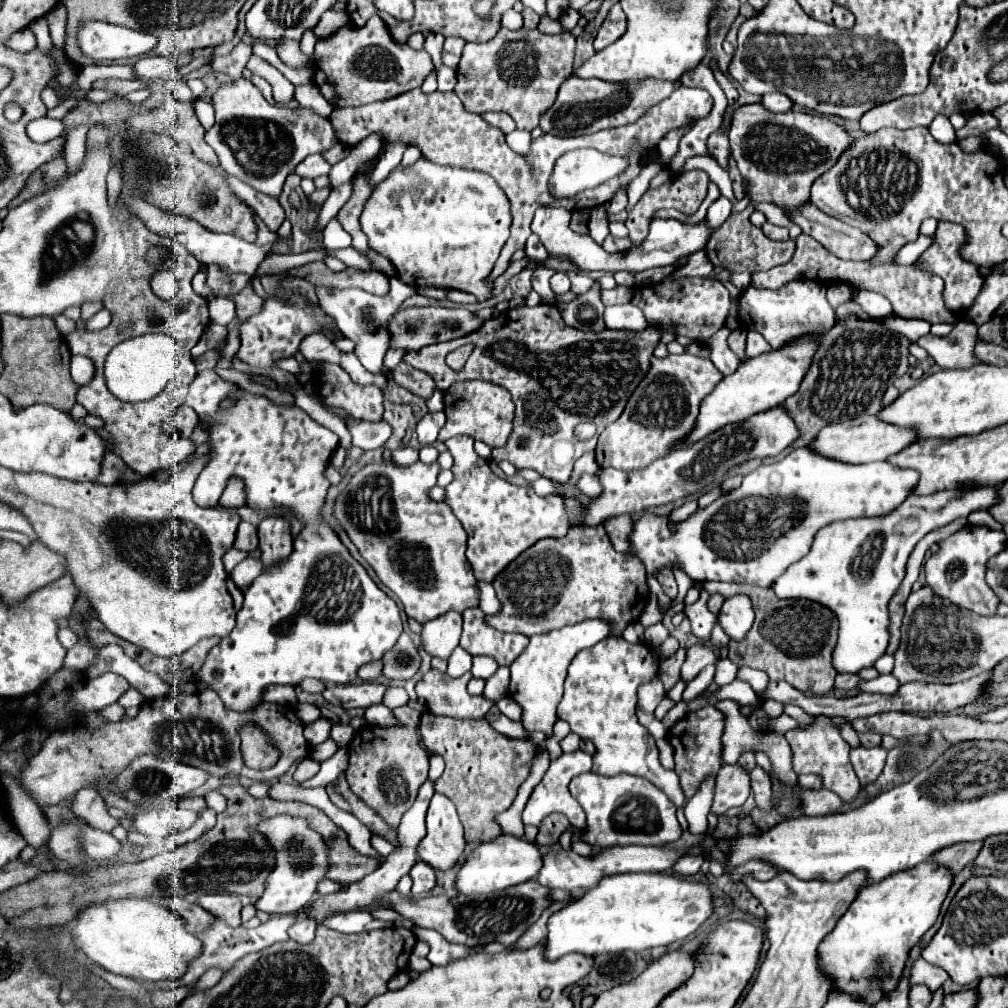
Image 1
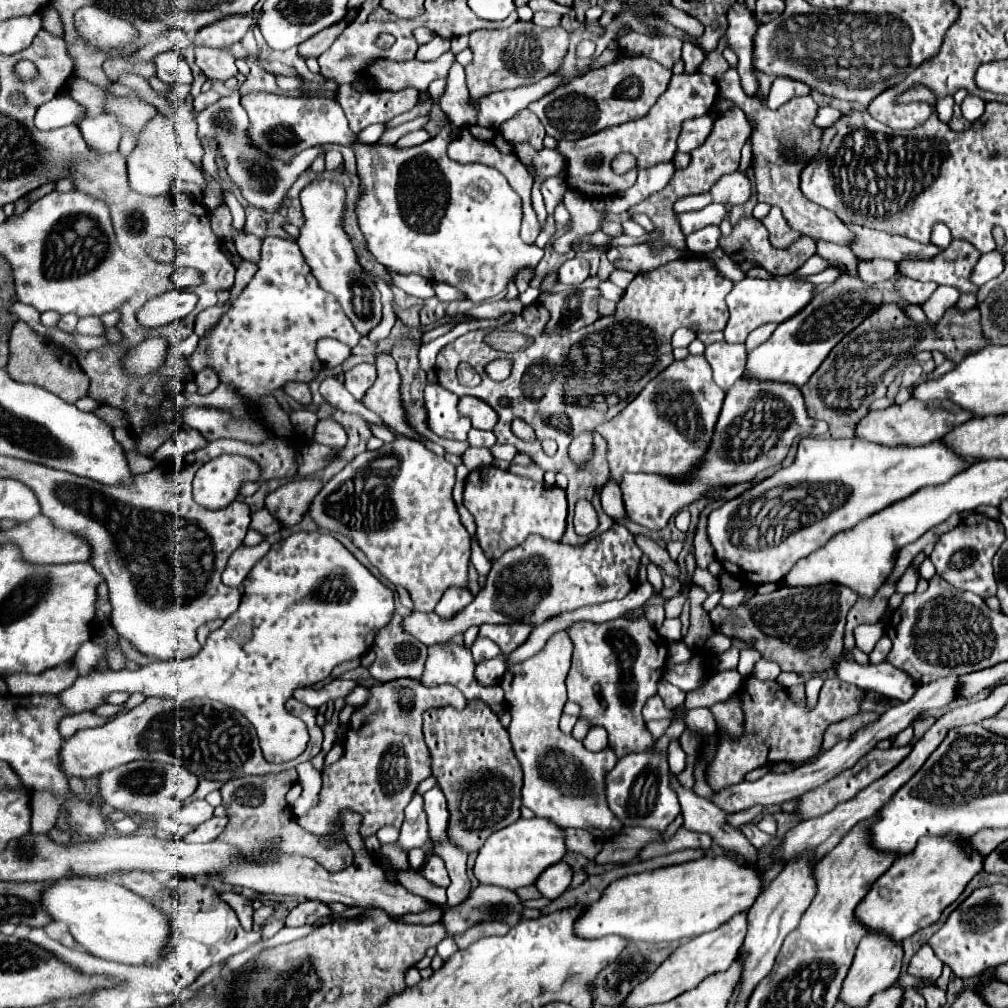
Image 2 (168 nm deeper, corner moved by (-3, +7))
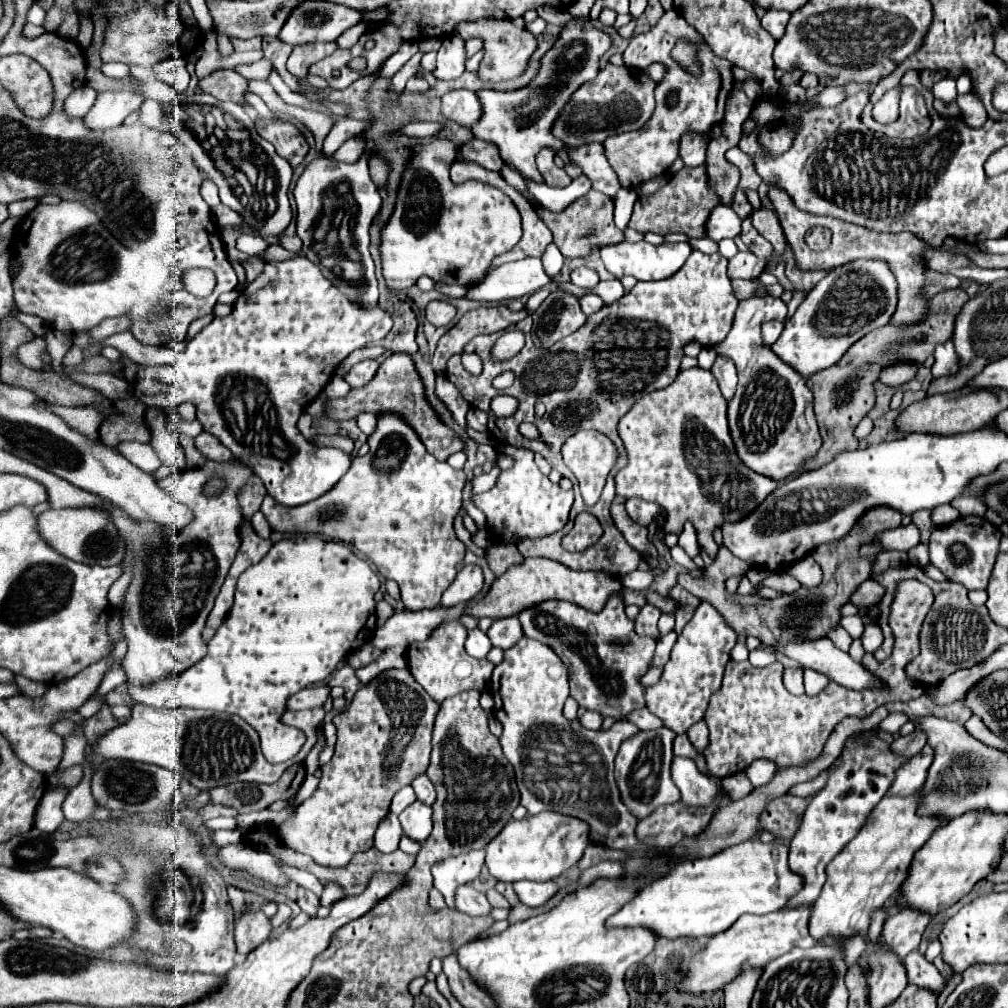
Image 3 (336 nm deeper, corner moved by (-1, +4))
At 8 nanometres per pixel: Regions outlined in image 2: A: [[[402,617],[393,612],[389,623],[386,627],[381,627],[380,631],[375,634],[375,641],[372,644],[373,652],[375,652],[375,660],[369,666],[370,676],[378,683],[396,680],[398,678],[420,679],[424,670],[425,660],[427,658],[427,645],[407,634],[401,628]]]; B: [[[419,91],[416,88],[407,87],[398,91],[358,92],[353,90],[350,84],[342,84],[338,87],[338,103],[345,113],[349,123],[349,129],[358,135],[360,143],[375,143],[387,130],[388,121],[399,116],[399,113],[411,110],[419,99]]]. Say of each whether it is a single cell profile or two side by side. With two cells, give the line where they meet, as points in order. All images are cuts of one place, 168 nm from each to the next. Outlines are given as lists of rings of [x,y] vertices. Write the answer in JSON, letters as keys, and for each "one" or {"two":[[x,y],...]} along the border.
{"A":"one","B":{"two":[[387,123],[370,123],[357,134]]}}

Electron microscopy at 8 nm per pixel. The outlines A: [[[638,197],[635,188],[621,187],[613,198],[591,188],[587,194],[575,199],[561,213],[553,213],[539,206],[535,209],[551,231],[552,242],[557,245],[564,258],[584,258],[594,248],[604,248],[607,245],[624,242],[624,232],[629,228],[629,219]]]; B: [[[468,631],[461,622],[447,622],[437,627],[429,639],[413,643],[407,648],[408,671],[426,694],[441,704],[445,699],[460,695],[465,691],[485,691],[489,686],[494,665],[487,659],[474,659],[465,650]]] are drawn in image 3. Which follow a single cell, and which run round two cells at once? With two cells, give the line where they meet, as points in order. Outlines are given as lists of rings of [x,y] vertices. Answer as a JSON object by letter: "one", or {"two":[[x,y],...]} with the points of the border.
{"A":{"two":[[612,198],[612,219],[615,225],[623,232]]},"B":"one"}

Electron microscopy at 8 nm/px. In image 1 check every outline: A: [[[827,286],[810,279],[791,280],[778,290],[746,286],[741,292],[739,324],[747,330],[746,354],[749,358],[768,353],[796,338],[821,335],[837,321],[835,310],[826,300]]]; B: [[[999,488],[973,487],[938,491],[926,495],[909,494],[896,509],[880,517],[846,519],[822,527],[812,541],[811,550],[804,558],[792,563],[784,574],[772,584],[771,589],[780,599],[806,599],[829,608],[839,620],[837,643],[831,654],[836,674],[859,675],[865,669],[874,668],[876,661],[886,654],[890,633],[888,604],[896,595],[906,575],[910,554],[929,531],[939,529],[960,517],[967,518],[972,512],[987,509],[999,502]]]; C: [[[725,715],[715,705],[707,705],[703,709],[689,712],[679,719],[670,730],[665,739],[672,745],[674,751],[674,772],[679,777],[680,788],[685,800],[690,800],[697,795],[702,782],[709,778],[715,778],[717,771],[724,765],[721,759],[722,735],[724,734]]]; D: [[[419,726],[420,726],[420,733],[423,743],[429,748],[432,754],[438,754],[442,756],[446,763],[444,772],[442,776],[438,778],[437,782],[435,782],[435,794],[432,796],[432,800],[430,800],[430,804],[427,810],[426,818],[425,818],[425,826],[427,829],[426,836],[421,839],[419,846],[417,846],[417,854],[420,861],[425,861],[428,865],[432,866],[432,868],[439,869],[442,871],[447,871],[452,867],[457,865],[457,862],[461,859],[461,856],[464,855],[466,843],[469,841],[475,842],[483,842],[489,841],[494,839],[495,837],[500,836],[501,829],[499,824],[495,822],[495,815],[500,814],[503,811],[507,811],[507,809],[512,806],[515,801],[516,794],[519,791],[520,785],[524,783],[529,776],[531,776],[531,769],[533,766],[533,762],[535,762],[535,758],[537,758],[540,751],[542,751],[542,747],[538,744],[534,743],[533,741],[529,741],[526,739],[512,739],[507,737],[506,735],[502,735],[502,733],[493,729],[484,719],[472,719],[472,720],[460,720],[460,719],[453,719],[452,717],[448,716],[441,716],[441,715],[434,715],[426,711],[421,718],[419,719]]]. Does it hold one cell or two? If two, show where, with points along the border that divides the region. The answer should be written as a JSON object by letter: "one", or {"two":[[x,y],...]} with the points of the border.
{"A":{"two":[[747,330],[756,330],[773,349]]},"B":"one","C":"one","D":{"two":[[435,792],[443,794],[455,807],[466,842]]}}

